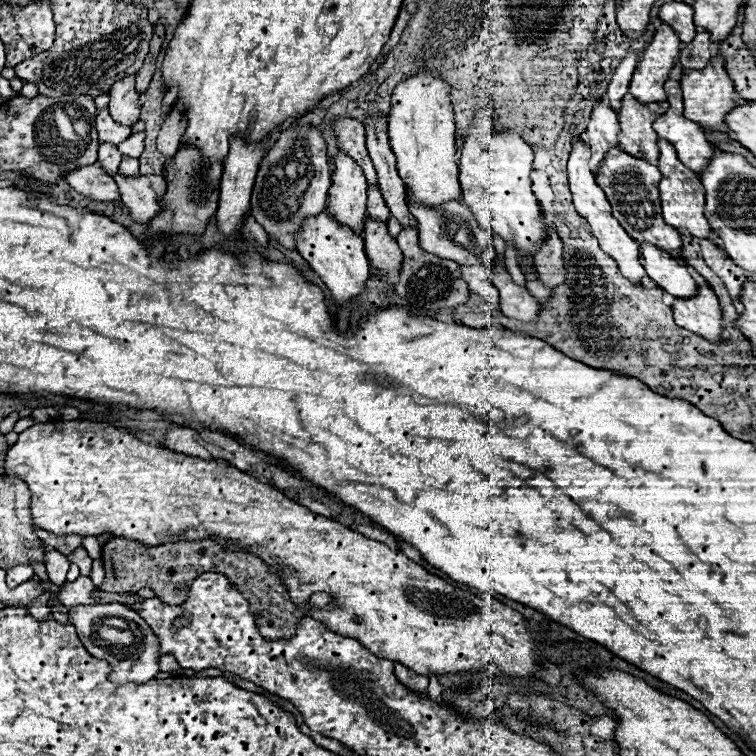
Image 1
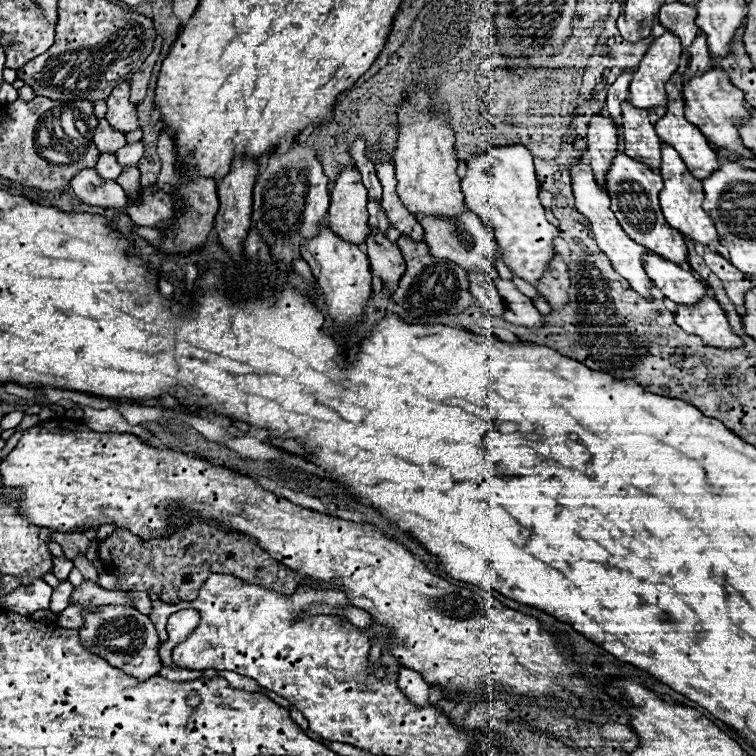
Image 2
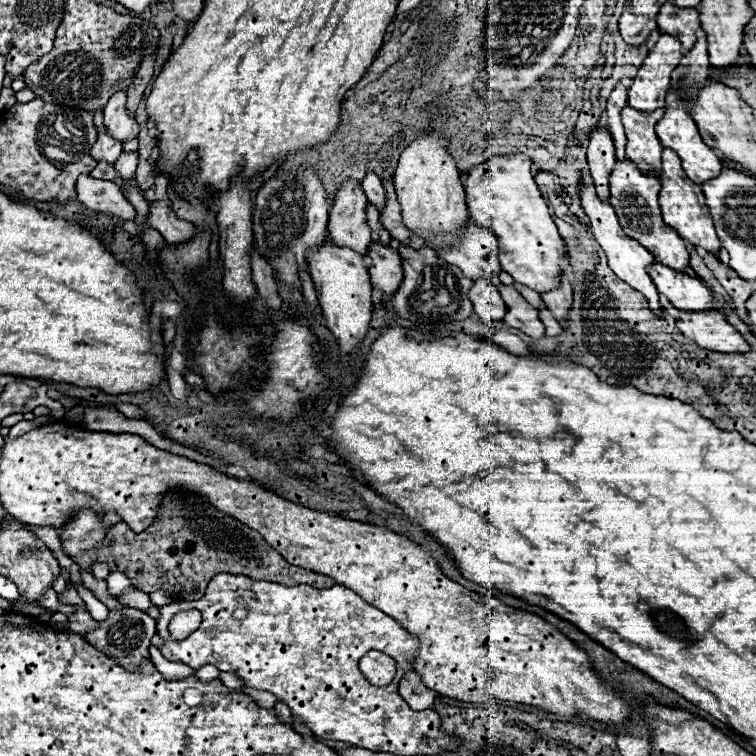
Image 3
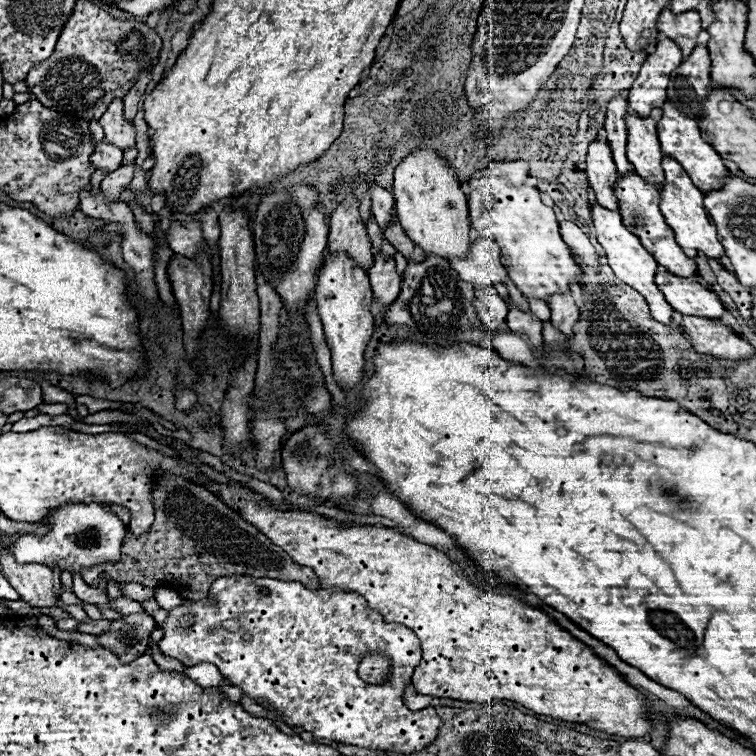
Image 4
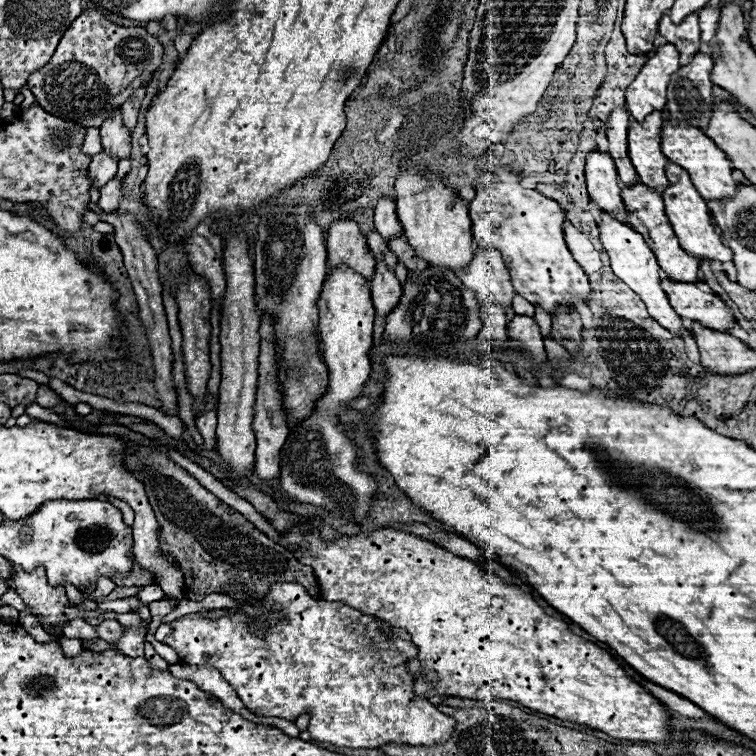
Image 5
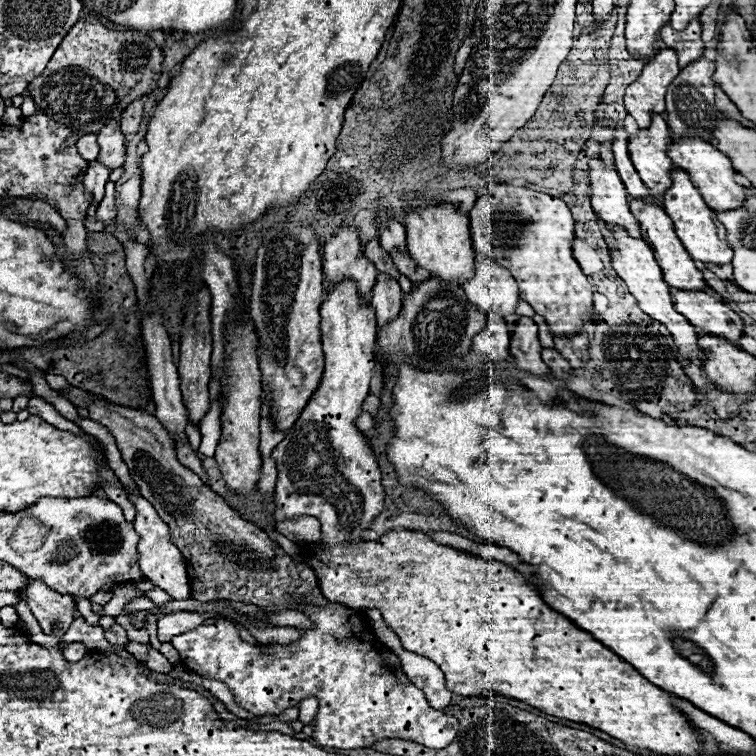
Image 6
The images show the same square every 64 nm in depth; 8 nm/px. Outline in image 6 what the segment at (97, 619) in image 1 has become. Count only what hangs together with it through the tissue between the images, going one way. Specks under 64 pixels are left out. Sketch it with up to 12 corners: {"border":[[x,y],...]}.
{"border":[[126,642],[126,652],[136,656],[140,662],[146,662],[148,646]]}

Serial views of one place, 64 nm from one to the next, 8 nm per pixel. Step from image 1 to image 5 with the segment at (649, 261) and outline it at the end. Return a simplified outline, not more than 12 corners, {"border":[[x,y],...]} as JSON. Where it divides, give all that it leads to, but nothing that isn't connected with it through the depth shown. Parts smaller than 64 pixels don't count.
{"border":[[666,276],[660,284],[682,318],[726,332],[734,322],[716,294]]}

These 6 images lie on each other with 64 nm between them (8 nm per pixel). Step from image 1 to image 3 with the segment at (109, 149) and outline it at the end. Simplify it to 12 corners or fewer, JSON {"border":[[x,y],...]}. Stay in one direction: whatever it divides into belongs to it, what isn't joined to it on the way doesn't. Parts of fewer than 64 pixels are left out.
{"border":[[99,162],[91,172],[94,178],[115,182],[124,193],[124,184],[113,164]]}

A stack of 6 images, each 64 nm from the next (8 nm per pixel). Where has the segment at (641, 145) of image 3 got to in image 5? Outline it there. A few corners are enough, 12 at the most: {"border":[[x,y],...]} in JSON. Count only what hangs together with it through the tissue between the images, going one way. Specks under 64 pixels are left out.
{"border":[[660,110],[628,132],[640,182],[664,190]]}

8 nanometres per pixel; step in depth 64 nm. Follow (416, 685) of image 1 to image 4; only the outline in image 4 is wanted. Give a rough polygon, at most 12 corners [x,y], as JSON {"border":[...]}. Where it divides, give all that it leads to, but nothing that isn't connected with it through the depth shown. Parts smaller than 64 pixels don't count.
{"border":[[412,684],[404,688],[404,700],[410,710],[428,708],[432,696],[418,694]]}

